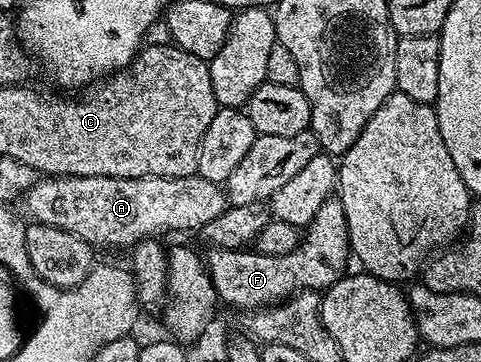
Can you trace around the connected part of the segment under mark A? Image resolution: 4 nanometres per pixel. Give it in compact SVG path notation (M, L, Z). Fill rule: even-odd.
M198 173L183 178L109 178L108 176L42 176L34 185L21 195L21 213L30 222L48 224L52 228L60 228L64 232L72 232L80 236L90 246L127 246L133 248L139 242L155 237L157 230L194 230L201 232L204 224L216 220L226 211L228 199L225 189L219 183L201 178Z

